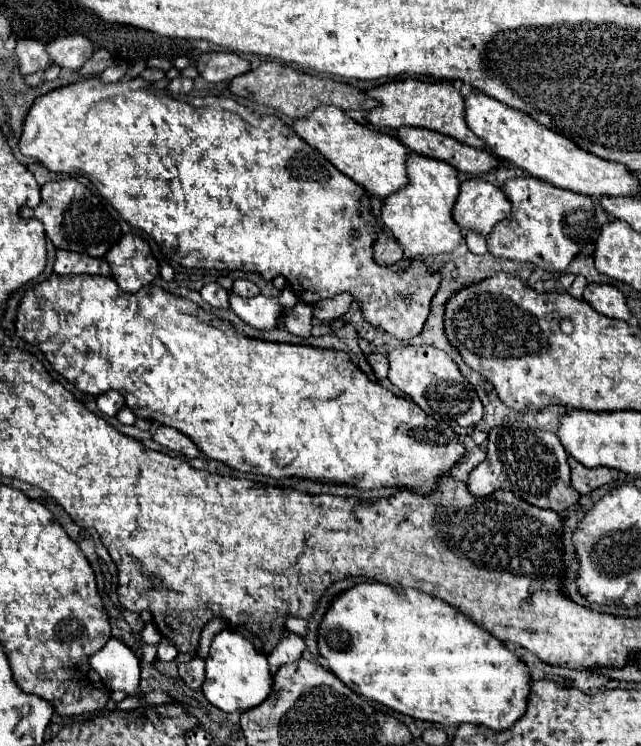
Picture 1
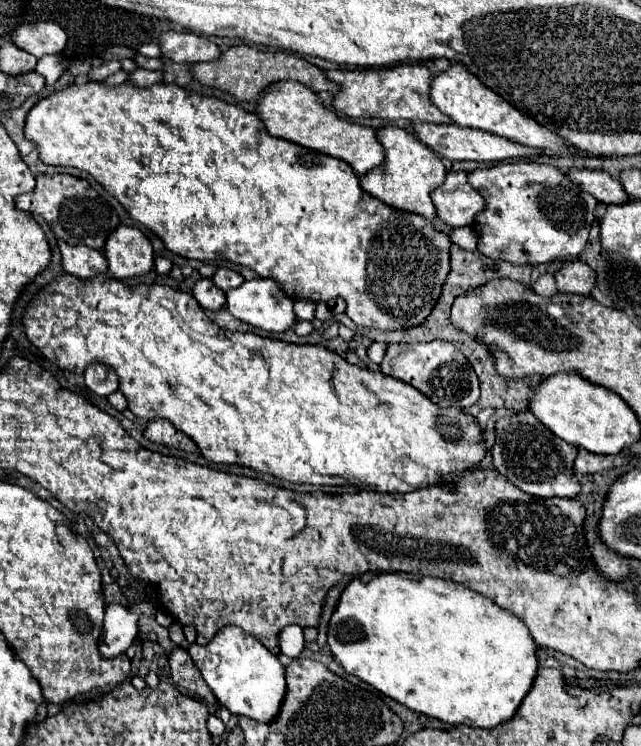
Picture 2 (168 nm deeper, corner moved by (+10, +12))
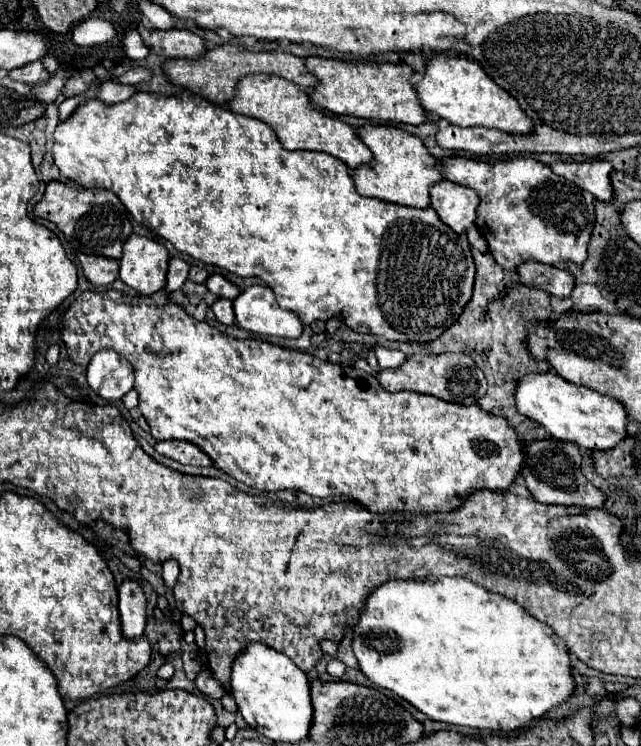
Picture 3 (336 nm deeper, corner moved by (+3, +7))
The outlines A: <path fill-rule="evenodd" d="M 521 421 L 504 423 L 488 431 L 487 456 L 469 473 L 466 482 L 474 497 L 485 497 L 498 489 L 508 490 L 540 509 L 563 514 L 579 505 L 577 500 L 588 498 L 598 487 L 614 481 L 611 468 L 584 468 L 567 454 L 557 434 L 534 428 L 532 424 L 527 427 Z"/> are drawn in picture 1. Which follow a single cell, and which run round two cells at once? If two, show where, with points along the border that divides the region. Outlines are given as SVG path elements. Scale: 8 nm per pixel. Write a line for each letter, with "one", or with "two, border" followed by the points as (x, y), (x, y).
A: two, border (568, 455), (567, 463), (570, 485), (582, 497)

